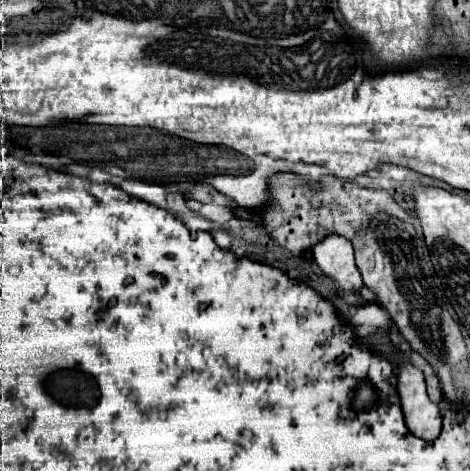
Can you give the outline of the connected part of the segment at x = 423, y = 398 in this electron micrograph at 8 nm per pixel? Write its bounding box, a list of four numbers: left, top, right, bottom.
[399,363,441,441]

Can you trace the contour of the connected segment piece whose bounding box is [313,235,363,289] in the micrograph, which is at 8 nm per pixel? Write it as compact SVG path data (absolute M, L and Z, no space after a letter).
M341 235L323 239L321 243L317 243L317 247L313 247L313 255L323 273L331 279L339 283L351 283L357 289L363 285L349 239L341 239Z

